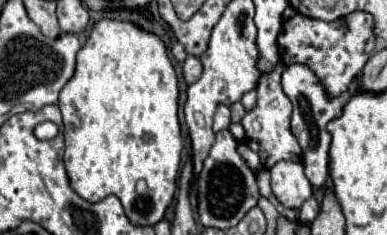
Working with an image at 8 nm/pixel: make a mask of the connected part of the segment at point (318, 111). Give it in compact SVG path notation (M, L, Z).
M290 64L282 72L282 90L290 98L294 112L292 112L292 132L298 138L302 146L302 164L304 174L310 180L312 188L322 190L328 182L328 146L330 146L330 134L326 132L326 124L338 116L338 108L342 108L342 100L350 96L350 92L338 96L338 100L326 100L326 92L322 92L322 84L314 80L314 74L310 68L302 68L300 64Z

